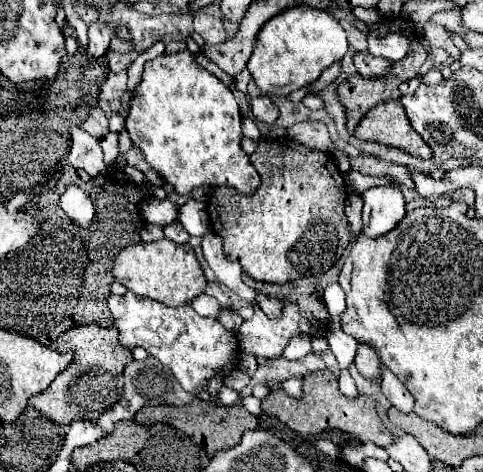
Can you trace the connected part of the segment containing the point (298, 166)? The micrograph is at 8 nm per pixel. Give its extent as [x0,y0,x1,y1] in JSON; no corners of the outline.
[208,137,350,283]

